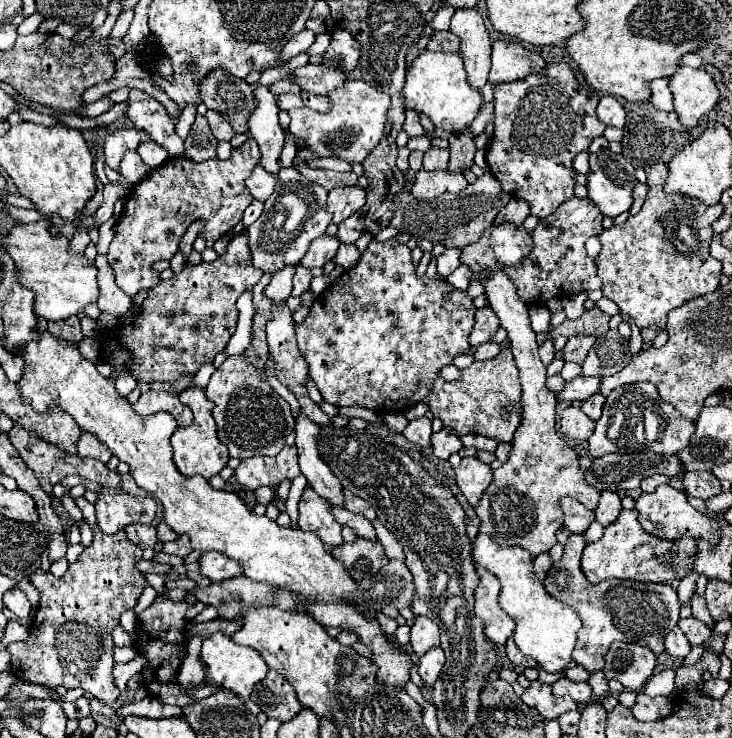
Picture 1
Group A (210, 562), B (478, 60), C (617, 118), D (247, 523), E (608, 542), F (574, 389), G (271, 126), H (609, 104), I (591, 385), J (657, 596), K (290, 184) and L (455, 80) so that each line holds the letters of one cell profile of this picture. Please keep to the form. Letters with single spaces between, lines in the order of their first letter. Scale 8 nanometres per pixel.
A
B
C H
D
E
F I
G
J
K
L

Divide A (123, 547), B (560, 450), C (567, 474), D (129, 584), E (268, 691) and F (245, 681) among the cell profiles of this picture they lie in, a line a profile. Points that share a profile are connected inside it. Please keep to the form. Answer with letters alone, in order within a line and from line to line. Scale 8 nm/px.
A D
B C
E
F

